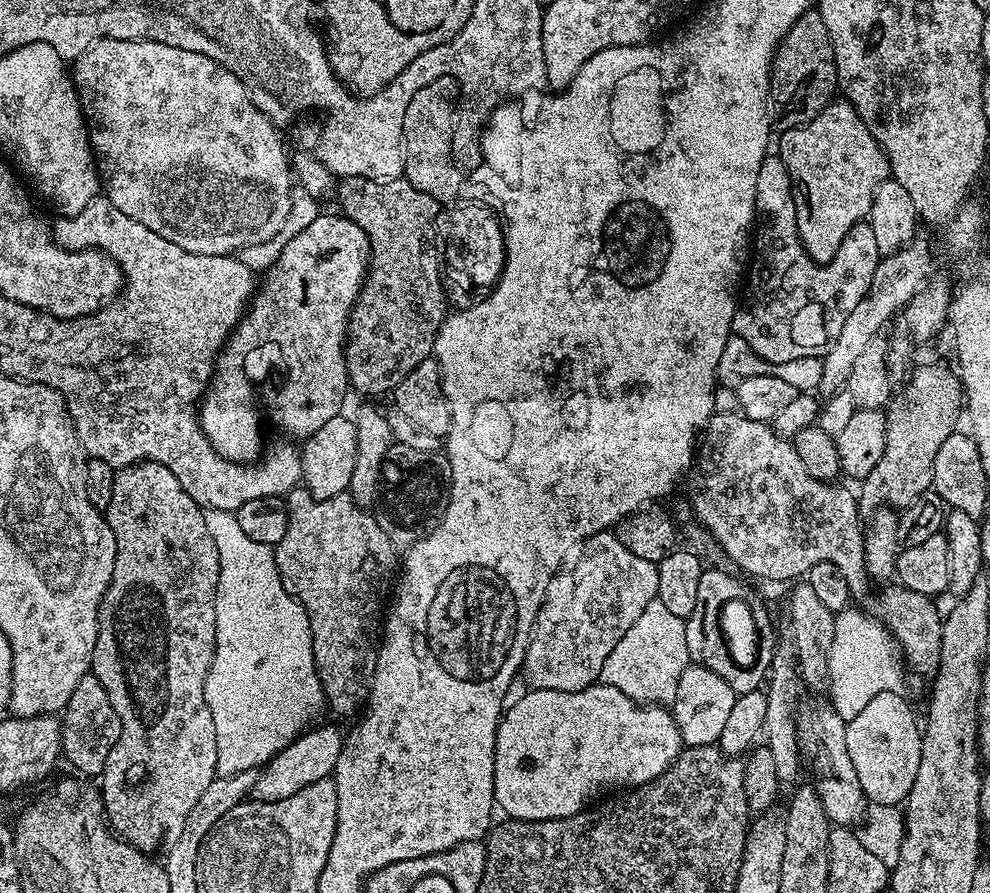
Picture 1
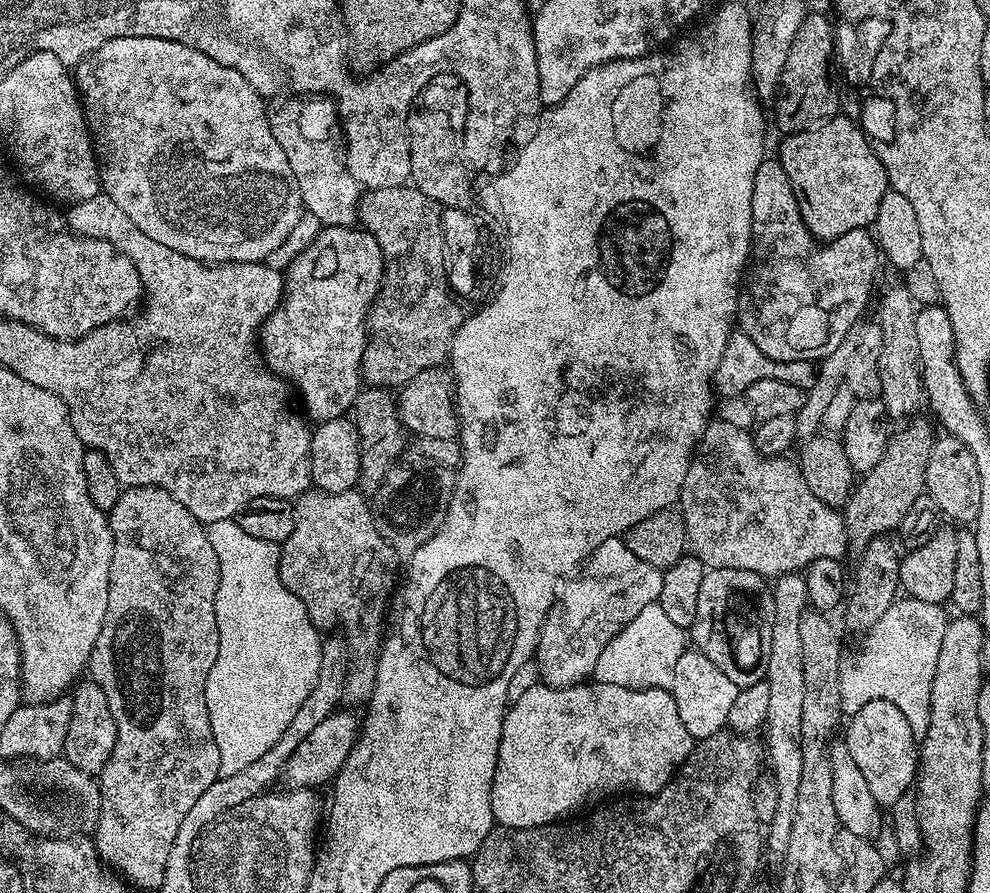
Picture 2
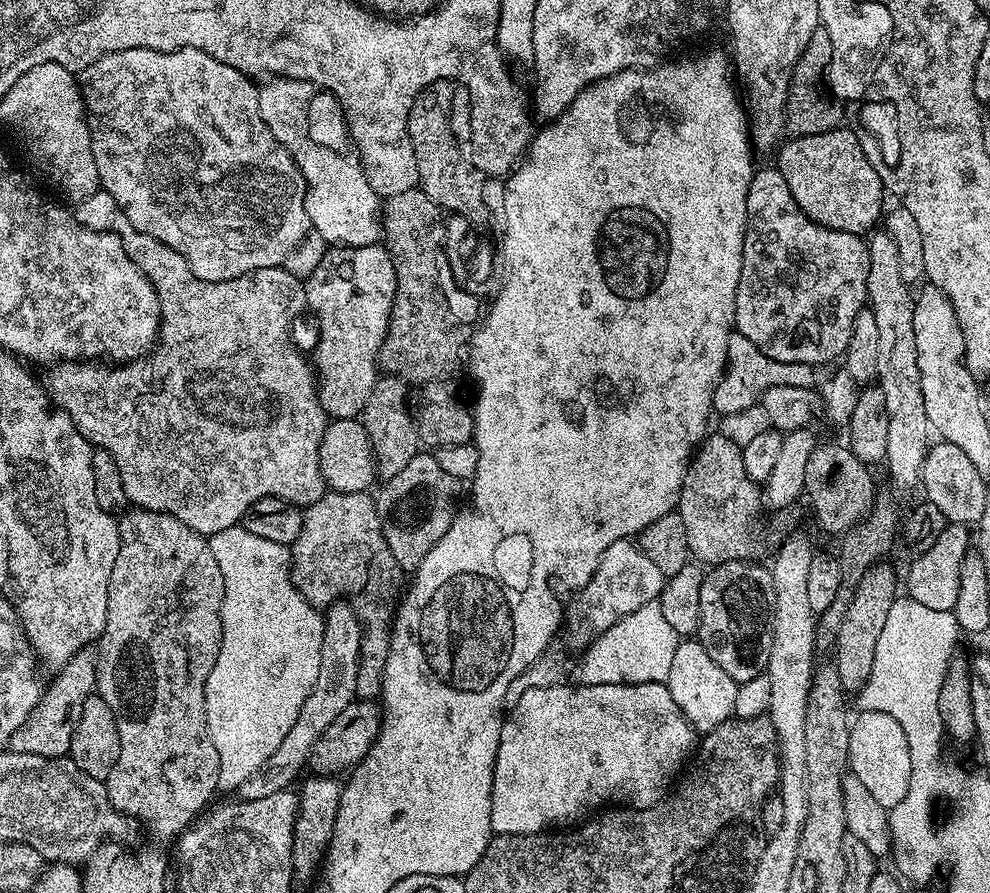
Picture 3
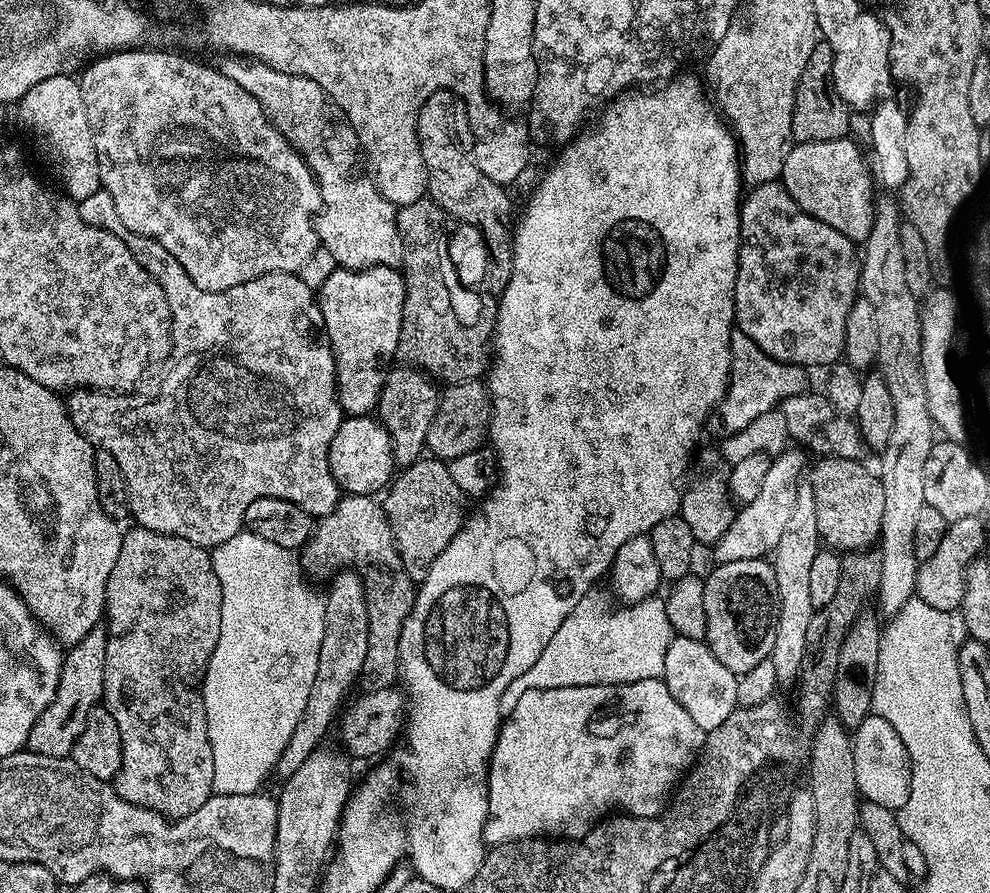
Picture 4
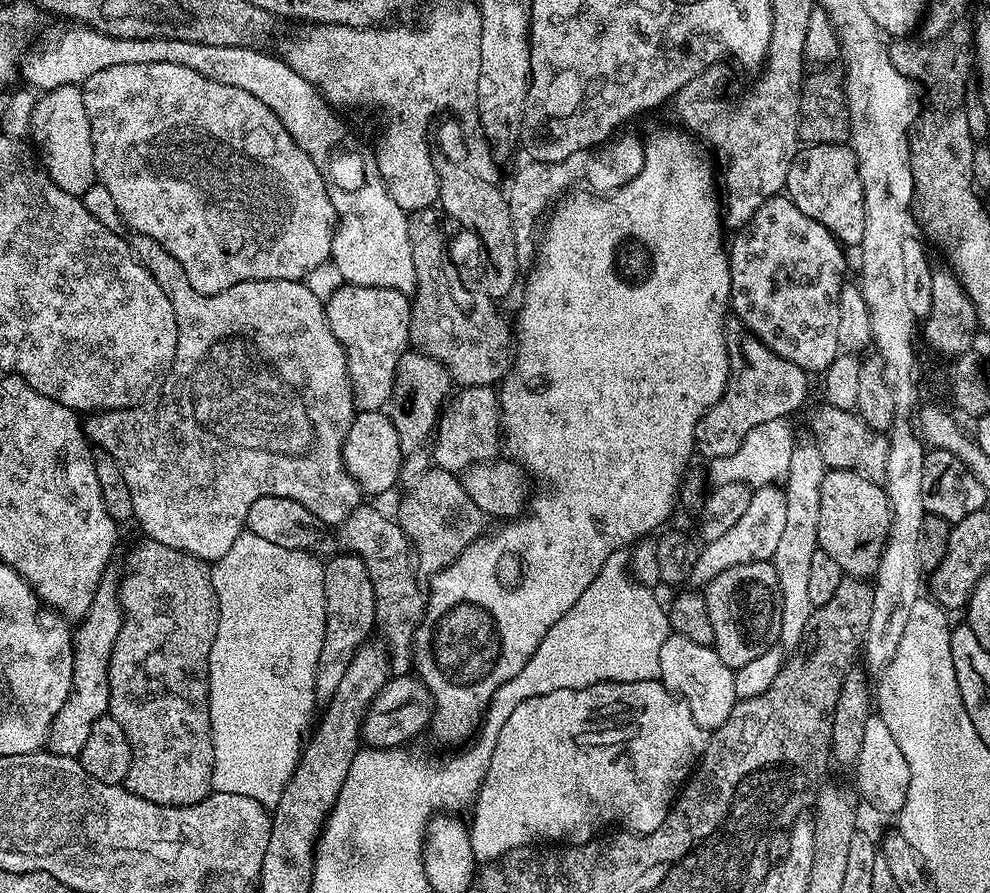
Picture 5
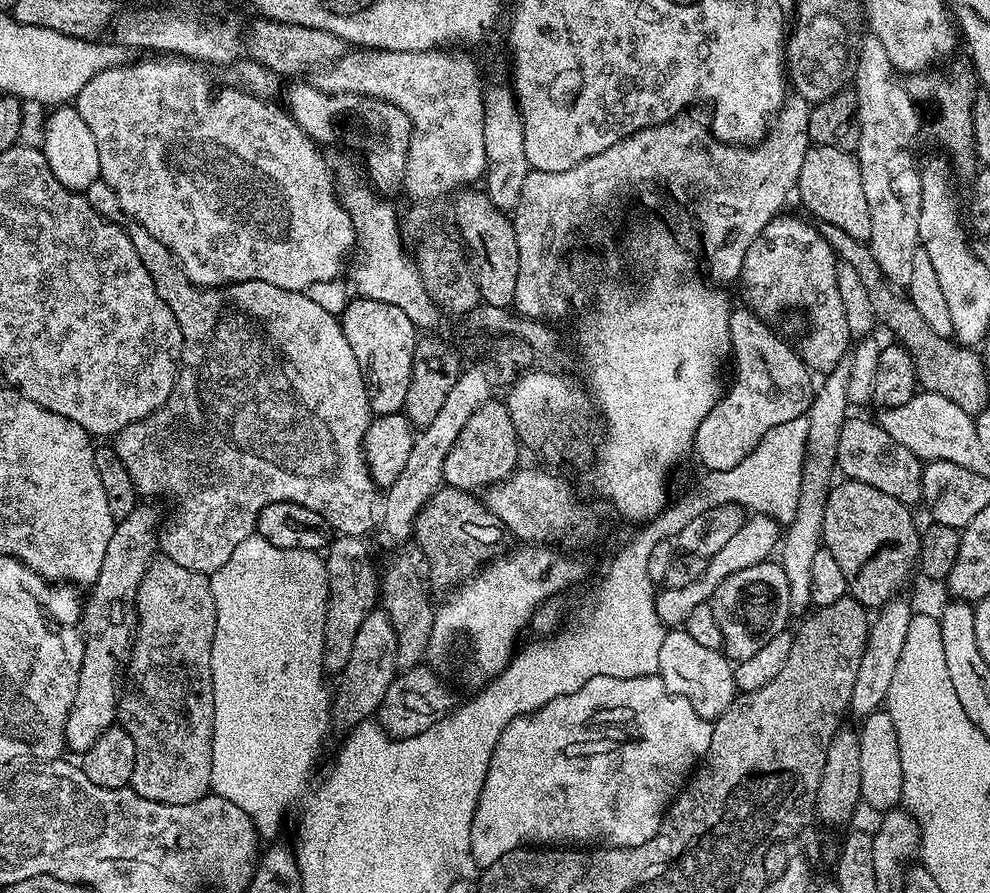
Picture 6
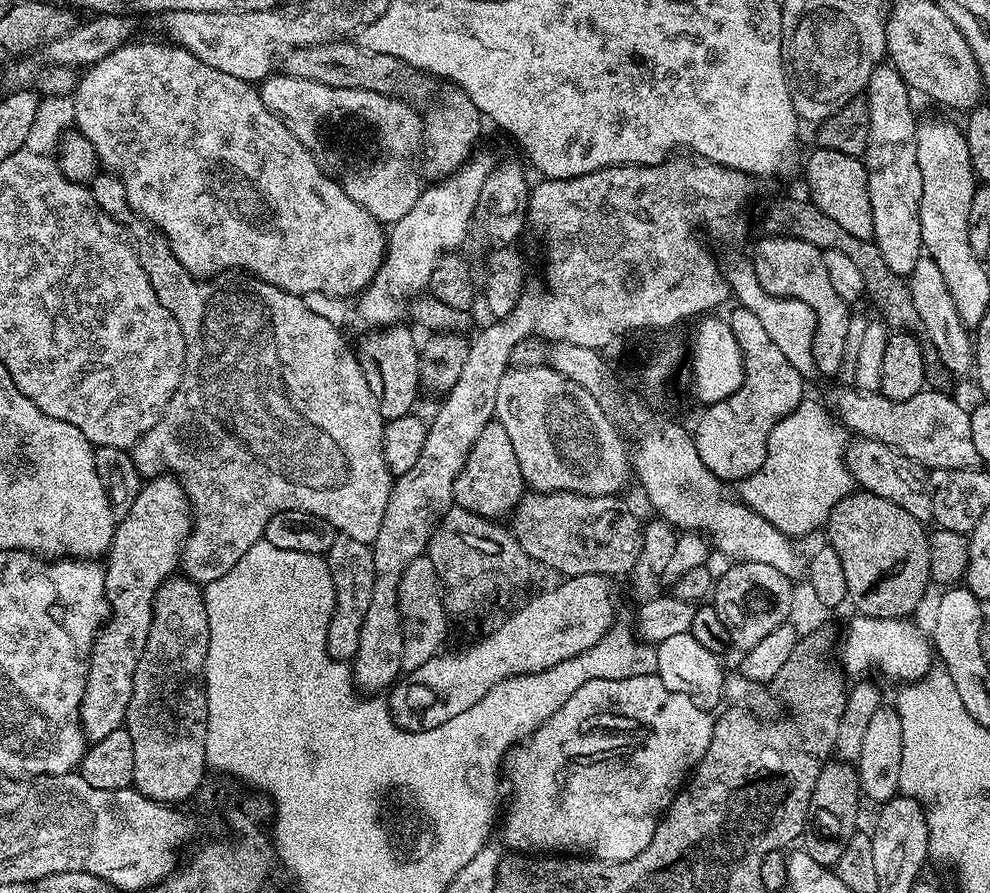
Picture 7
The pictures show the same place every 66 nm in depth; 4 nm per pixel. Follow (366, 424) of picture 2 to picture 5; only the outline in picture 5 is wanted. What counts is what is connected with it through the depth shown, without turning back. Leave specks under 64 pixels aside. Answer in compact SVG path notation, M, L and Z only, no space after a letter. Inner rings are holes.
M415 350L405 352L396 371L396 388L392 392L390 401L390 415L394 428L398 430L399 442L405 454L418 451L429 443L453 388L452 376L442 362L438 362L424 352Z

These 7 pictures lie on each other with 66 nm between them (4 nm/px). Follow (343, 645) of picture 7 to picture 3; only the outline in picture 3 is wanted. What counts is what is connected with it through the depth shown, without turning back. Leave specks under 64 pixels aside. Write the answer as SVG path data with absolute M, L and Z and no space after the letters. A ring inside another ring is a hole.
M337 602L326 609L323 617L322 658L318 662L318 678L314 678L314 686L310 686L310 694L306 694L306 702L302 702L302 710L294 726L290 726L290 734L282 738L282 746L270 754L268 761L256 769L256 773L246 782L242 782L238 789L239 799L270 798L270 794L289 791L301 779L300 771L305 771L318 738L322 738L330 722L334 722L334 718L338 718L338 714L342 714L342 710L346 710L346 706L357 699L358 658L362 642L358 614L354 614L351 604Z

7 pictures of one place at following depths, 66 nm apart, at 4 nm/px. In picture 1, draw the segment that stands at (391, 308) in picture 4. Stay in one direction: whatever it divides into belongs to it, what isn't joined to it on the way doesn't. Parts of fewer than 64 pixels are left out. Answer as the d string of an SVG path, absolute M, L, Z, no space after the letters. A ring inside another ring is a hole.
M317 214L314 222L299 232L278 254L278 258L263 273L262 283L257 287L239 324L224 343L220 357L216 359L216 371L200 401L198 409L200 425L214 450L222 458L236 460L240 464L259 461L265 447L260 433L260 412L252 403L256 392L252 384L260 384L267 378L268 389L264 392L264 404L272 411L272 420L284 432L293 432L297 441L308 439L318 426L330 422L330 418L345 411L344 399L350 396L348 371L344 346L348 338L348 319L364 277L368 275L370 242L362 230L349 216Z

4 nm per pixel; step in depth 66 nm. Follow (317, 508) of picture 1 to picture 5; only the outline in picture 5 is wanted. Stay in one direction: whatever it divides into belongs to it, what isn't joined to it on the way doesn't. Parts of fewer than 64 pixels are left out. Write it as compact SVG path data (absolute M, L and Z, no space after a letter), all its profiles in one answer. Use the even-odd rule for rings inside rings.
M361 506L353 510L339 525L343 551L366 562L370 582L376 595L375 631L384 641L388 650L388 666L392 676L407 676L413 671L412 639L416 636L416 627L424 617L426 603L422 584L416 581L417 569L414 567L414 553L408 536L400 529L399 523L388 516L383 516L376 508Z

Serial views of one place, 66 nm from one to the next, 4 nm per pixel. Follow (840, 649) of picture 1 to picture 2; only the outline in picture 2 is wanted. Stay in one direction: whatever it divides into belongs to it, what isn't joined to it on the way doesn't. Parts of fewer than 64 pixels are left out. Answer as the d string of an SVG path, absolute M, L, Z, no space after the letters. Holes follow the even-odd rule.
M898 598L890 606L890 610L886 610L886 614L883 618L874 625L873 628L869 628L864 640L860 644L860 649L850 655L843 661L840 670L840 686L841 686L841 710L844 714L851 714L862 710L862 706L866 706L870 702L875 700L885 700L886 702L894 702L894 706L898 706L898 710L902 710L902 714L906 714L906 722L910 722L910 730L918 738L923 738L928 730L928 707L930 706L930 686L934 686L934 670L938 666L938 654L942 650L942 636L946 634L946 626L948 625L950 616L949 613L944 613L945 609L938 604L927 604L921 600L914 600L911 598Z

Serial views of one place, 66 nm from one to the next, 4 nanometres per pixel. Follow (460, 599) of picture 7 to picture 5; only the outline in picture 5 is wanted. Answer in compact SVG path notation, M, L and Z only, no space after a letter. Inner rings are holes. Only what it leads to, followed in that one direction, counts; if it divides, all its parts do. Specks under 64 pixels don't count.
M432 466L407 490L400 504L398 523L408 536L419 571L431 578L455 562L466 546L485 535L486 517L474 502L470 502L470 494L466 494L461 477L455 472Z

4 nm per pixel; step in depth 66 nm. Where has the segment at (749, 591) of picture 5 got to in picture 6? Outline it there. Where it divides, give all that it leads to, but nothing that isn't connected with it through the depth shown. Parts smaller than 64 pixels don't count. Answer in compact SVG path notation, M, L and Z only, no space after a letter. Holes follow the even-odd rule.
M765 562L746 566L718 584L710 599L718 630L722 630L723 653L729 661L739 662L762 650L774 634L789 627L788 614L793 613L790 588L779 563Z

